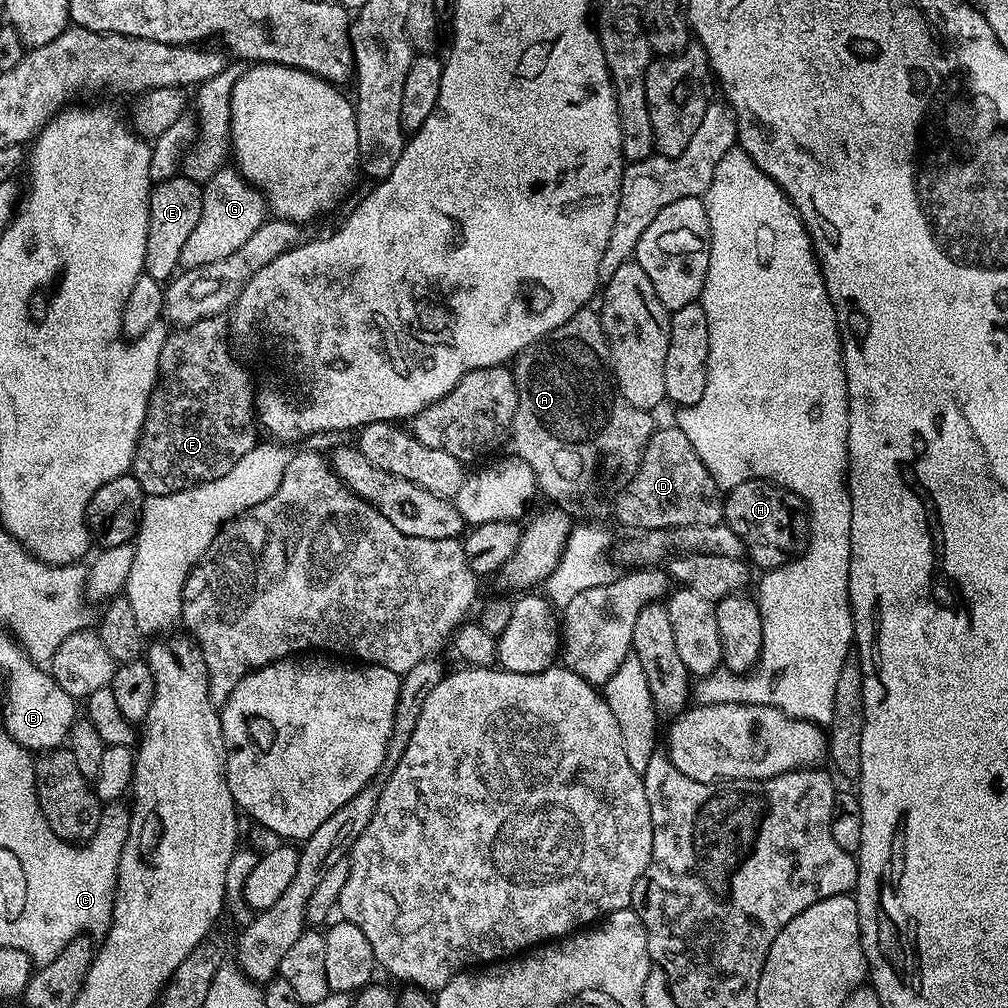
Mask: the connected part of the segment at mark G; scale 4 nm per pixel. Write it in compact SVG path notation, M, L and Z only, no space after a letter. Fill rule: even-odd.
M221 166L217 168L210 179L203 181L202 187L204 189L202 214L198 217L198 226L194 226L190 238L186 238L186 246L182 246L182 254L180 255L181 265L185 269L201 268L207 264L222 262L226 258L230 258L239 248L244 247L244 243L263 226L266 219L264 193L260 189L252 187L235 167Z

